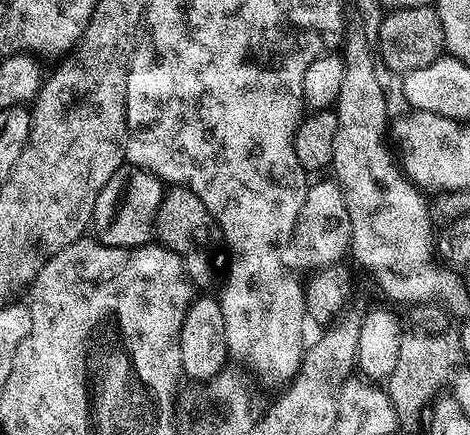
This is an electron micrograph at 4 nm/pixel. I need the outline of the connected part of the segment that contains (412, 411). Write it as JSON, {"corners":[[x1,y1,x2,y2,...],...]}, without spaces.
{"corners":[[404,332,401,347,397,351,397,367,393,367,385,383,386,396,390,398,400,418,417,416,423,407,425,409,428,406,431,395,450,379,451,345,447,339,438,333]]}

